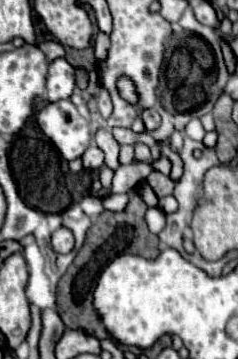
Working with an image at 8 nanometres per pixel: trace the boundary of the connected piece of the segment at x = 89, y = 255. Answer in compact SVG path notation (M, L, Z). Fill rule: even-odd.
M132 197L128 207L122 213L110 213L110 215L100 215L98 221L94 221L94 225L90 227L88 235L86 235L86 243L82 247L82 251L76 255L74 263L68 267L68 271L64 273L64 277L58 283L58 291L56 291L56 311L60 315L60 319L64 321L66 329L78 329L84 331L88 335L94 335L96 339L108 339L94 307L92 307L92 291L96 287L96 279L98 273L106 267L106 263L110 263L114 257L124 255L124 253L132 253L132 255L140 255L144 259L156 259L160 249L158 249L158 237L154 233L148 231L146 221L144 221L144 213L146 213L146 203L138 197Z

